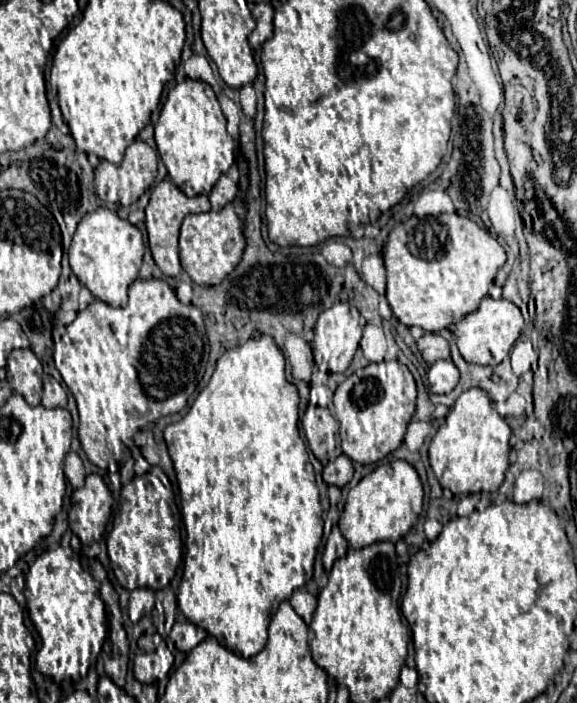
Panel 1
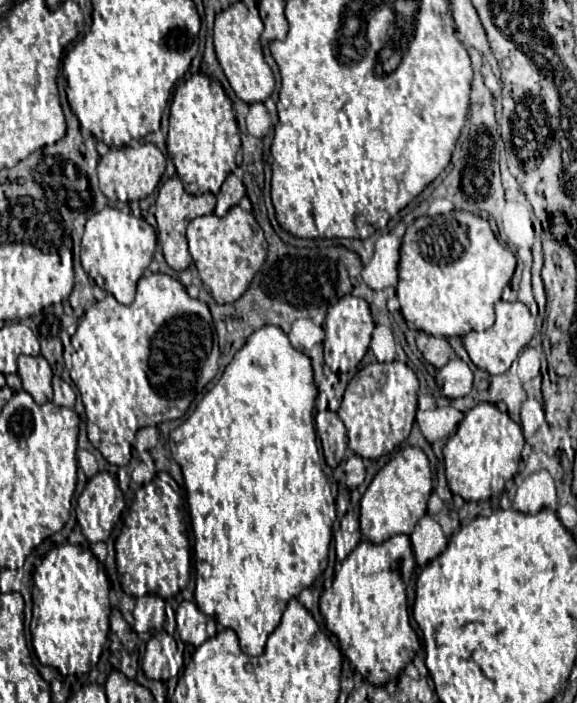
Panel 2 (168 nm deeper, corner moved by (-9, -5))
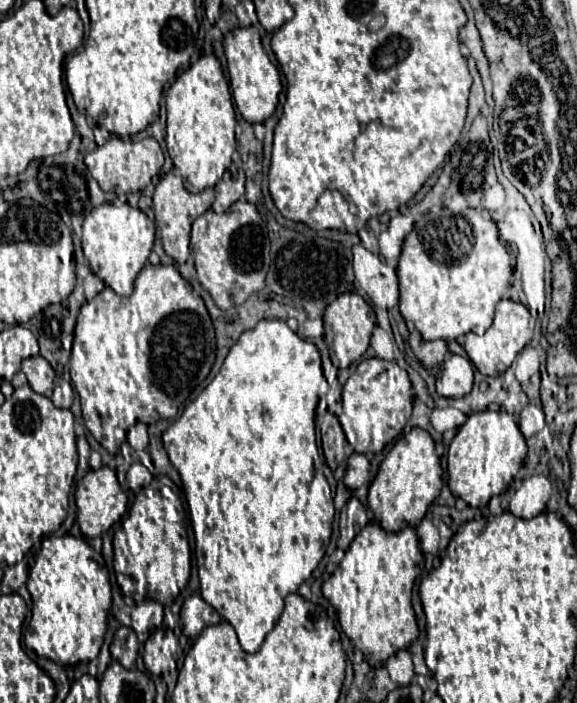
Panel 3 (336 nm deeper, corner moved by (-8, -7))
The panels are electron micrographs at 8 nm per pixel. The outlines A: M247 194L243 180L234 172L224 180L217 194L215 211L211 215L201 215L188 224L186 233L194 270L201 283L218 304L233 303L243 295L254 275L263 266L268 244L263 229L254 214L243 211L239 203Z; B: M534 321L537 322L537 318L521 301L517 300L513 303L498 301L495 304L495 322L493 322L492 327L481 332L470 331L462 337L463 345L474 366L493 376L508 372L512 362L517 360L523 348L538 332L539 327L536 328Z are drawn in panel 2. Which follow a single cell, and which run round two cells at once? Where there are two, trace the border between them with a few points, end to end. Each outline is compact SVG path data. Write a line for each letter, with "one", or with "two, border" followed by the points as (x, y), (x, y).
A: two, border (237, 205), (233, 206), (223, 216), (218, 216), (212, 212)
B: one

